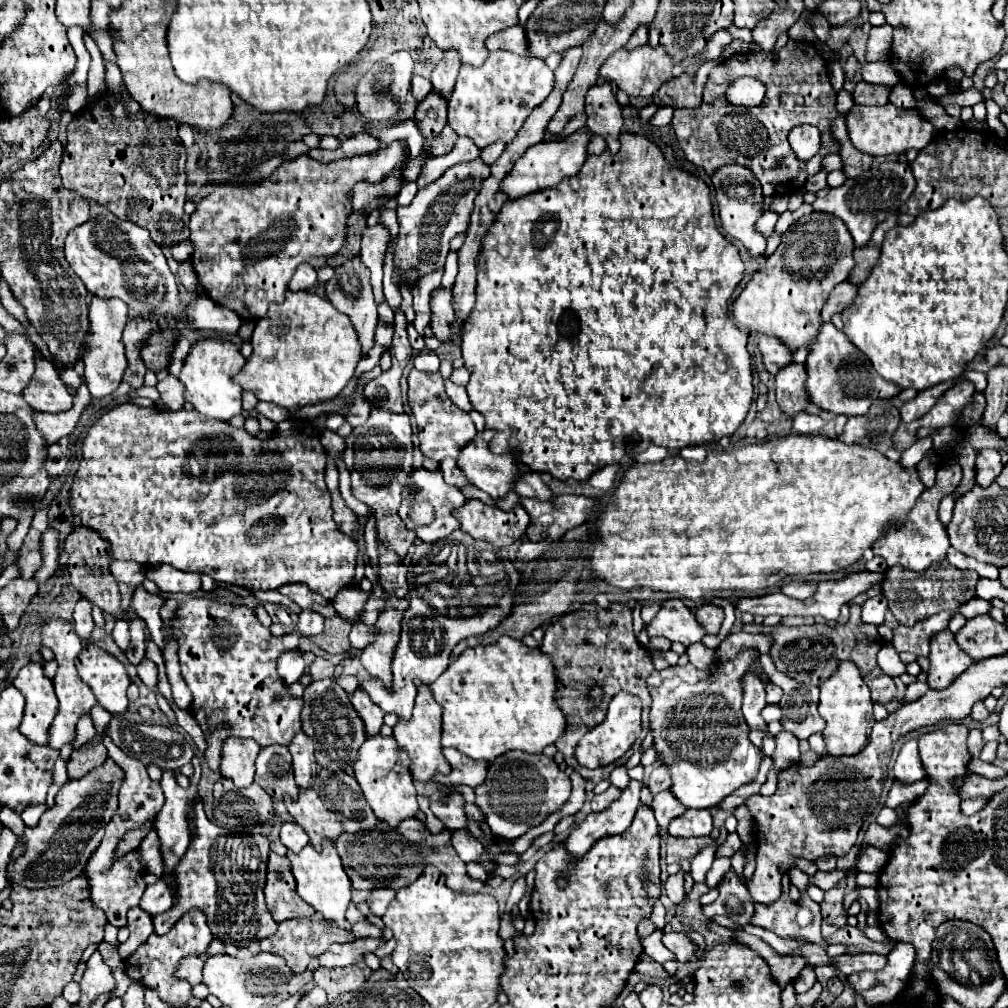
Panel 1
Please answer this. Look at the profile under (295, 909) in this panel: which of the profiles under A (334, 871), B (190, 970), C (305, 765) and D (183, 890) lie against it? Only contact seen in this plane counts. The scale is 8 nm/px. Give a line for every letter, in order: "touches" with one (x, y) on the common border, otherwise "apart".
A: touches (296, 885)
B: apart
C: apart
D: touches (264, 893)

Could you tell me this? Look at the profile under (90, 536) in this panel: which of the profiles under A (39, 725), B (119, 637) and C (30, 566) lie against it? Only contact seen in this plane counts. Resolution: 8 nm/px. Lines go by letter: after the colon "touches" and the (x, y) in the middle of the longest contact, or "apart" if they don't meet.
A: apart
B: touches (122, 620)
C: apart

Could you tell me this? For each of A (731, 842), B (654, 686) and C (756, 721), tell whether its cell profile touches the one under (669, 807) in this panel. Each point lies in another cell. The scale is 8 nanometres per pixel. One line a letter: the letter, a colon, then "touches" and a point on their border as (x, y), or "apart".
A: apart
B: touches (676, 799)
C: apart

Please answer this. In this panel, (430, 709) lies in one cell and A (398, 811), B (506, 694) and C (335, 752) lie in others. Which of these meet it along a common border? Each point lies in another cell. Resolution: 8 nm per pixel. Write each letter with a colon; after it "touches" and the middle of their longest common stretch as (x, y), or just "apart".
A: touches (405, 753)
B: touches (441, 714)
C: apart

